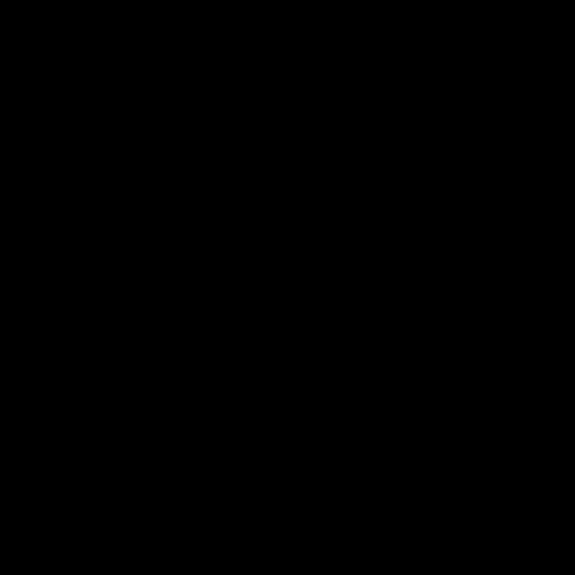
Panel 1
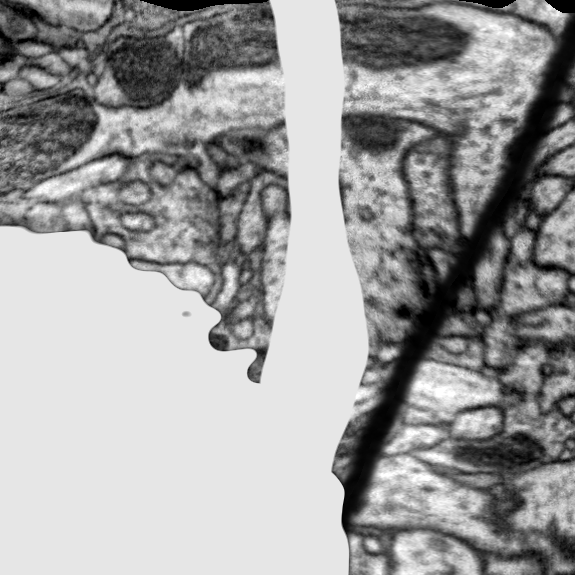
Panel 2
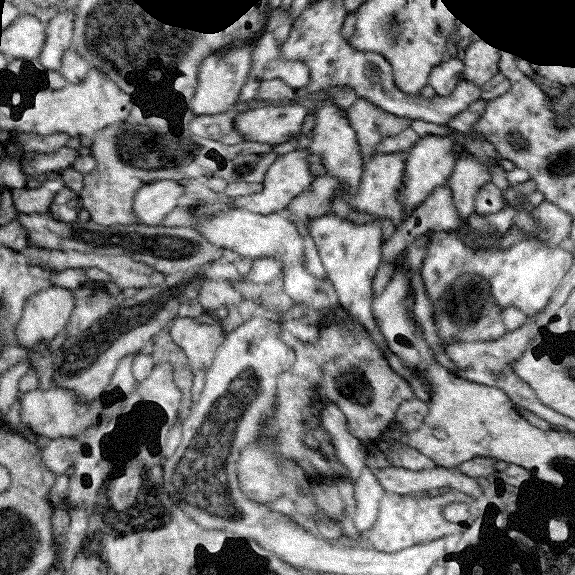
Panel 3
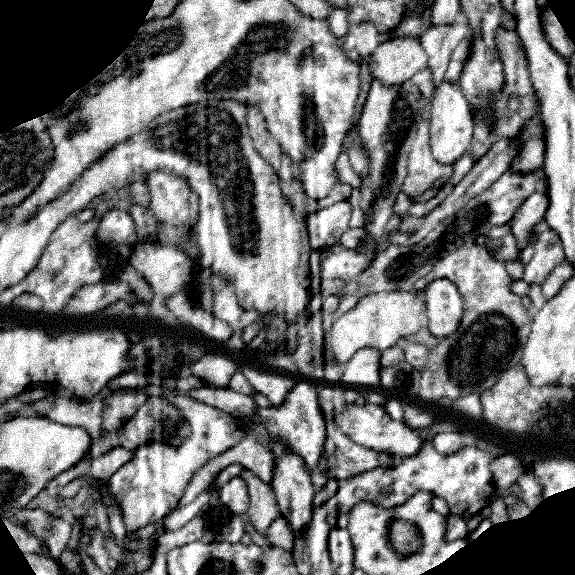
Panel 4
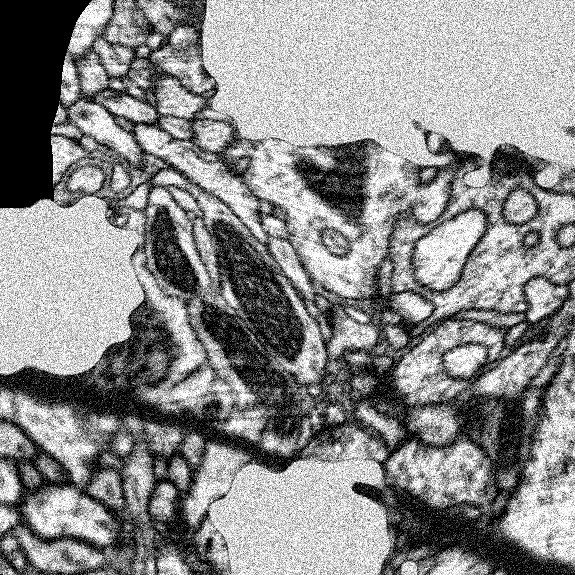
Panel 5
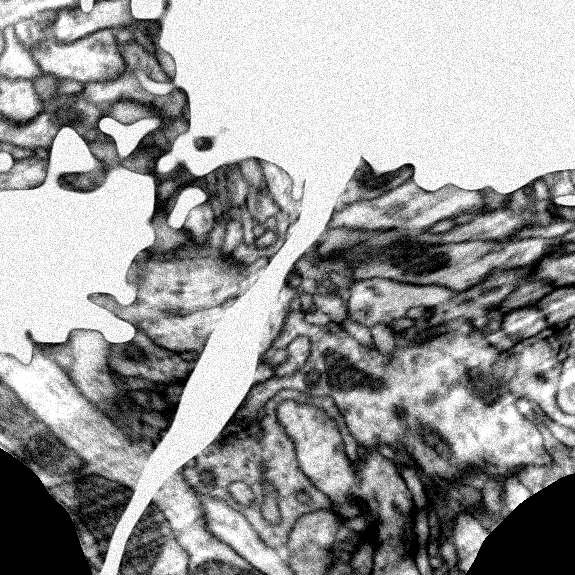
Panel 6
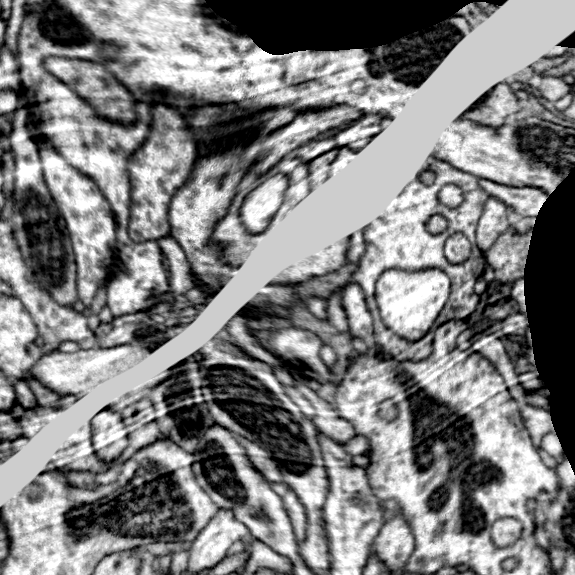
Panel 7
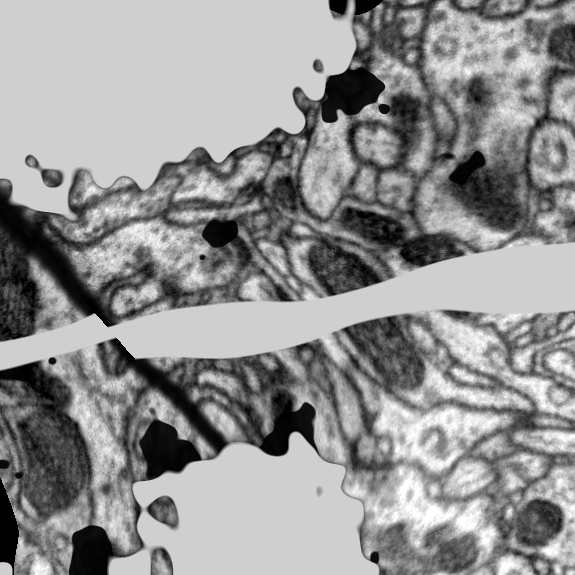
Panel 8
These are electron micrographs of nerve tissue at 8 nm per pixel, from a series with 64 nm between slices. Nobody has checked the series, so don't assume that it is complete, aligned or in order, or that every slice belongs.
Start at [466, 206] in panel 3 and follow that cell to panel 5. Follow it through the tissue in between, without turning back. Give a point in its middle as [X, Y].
[174, 101]

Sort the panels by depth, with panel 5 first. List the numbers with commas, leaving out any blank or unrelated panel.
5, 7, 8, 2, 6, 4, 3

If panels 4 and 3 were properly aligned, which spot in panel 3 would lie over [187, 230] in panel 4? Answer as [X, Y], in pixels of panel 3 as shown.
[278, 441]

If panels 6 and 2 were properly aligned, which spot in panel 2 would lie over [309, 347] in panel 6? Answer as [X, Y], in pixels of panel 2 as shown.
[235, 334]

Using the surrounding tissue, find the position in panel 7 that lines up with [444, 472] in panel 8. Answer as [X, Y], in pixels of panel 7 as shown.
[387, 514]

